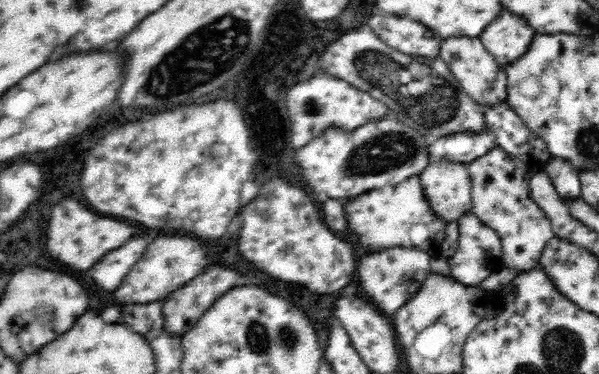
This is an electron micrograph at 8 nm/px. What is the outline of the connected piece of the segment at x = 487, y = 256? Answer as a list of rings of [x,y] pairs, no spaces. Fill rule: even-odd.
[[[467,212],[459,220],[460,238],[456,251],[447,258],[432,248],[430,261],[432,272],[441,275],[451,275],[458,282],[466,286],[479,286],[492,273],[496,273],[503,263],[502,241],[494,229],[483,225],[476,216]]]

